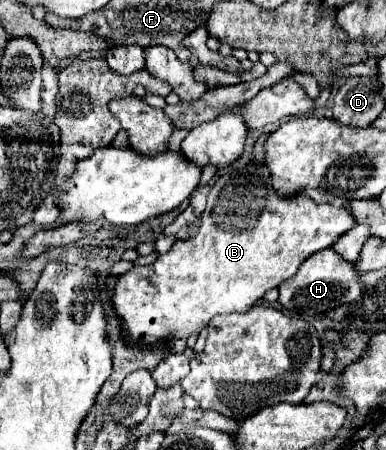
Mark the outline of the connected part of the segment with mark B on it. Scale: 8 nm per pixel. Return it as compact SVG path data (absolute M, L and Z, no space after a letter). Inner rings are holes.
M264 164L254 166L252 172L240 170L238 174L222 174L208 194L208 204L196 238L176 242L166 254L158 256L154 264L134 266L116 280L112 304L122 320L122 334L126 342L136 348L168 346L172 352L184 352L188 336L200 334L216 314L246 312L270 288L276 288L280 282L296 274L296 268L300 268L312 252L330 248L338 236L352 226L352 216L348 216L346 208L316 204L306 196L292 196L292 200L278 198L272 192Z

